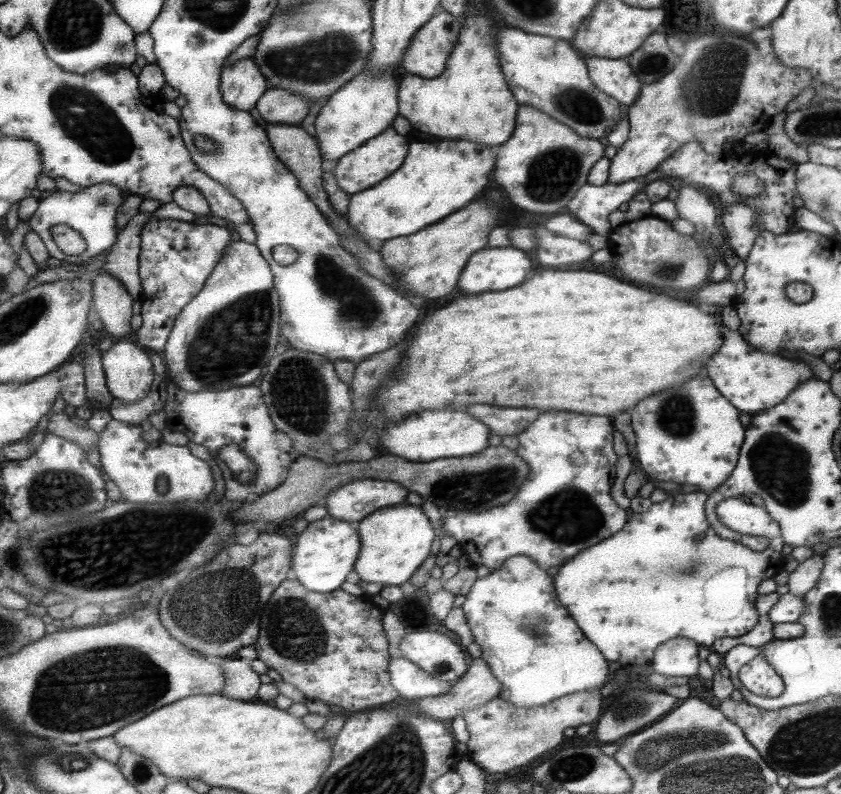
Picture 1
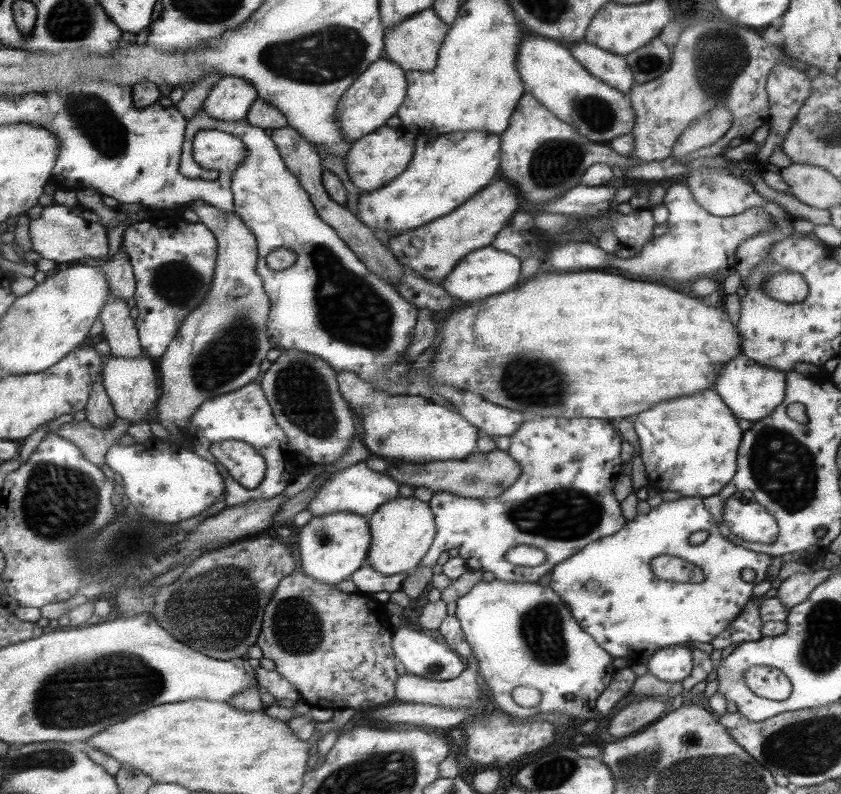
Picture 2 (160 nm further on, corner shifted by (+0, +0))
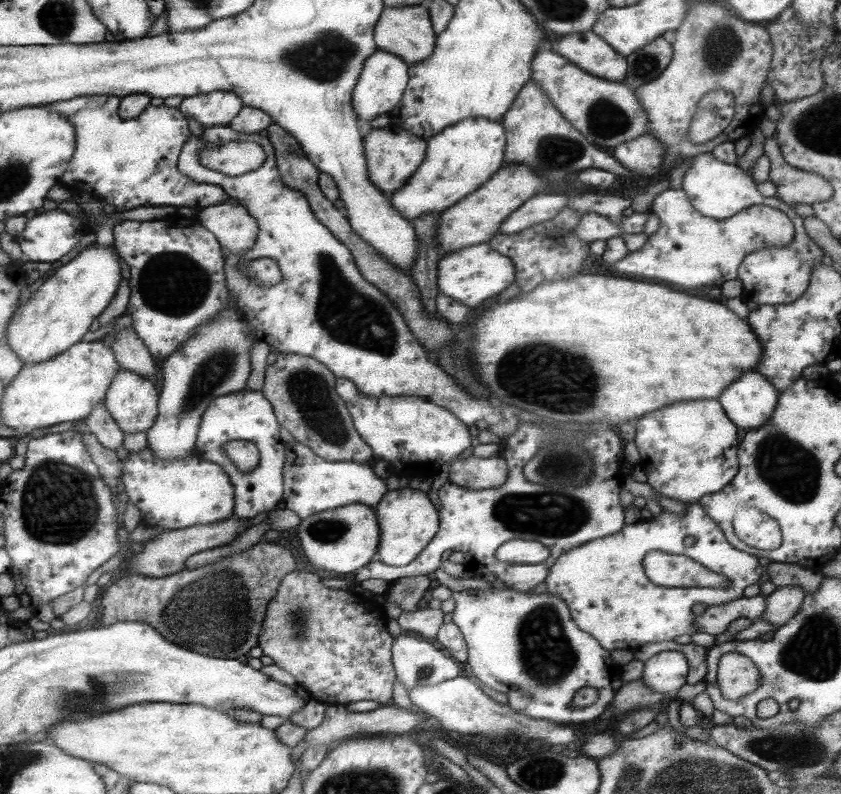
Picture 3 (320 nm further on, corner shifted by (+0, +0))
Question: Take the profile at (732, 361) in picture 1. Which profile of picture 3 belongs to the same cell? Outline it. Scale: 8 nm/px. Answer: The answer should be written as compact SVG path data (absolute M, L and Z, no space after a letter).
M747 372L719 396L719 404L723 404L726 415L739 429L755 429L770 420L778 396L777 388L761 374Z

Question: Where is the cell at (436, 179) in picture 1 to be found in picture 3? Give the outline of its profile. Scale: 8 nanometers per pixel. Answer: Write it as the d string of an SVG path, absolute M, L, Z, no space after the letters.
M475 117L459 120L458 123L439 131L439 136L427 140L427 160L395 194L388 197L389 204L411 222L416 216L427 212L443 213L454 207L464 196L477 191L487 183L503 164L503 146L506 132L499 122Z

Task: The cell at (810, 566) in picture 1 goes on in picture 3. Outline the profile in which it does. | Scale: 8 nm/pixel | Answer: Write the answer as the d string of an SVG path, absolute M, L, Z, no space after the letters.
M799 586L776 588L769 596L764 597L765 608L760 620L769 622L775 628L782 626L799 610L804 596Z

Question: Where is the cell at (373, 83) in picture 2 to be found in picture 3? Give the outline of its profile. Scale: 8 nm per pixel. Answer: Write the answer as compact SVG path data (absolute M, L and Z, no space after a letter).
M384 50L375 51L367 58L352 93L352 107L355 108L358 119L367 122L383 113L387 114L401 102L403 91L406 90L409 80L409 65L406 61Z

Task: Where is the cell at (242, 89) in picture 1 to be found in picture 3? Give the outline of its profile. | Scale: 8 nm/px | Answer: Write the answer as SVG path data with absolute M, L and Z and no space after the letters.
M219 90L210 94L197 95L194 97L185 97L185 100L178 106L178 109L189 119L197 120L204 128L205 127L229 127L231 121L245 107L243 101L234 92L225 92Z

